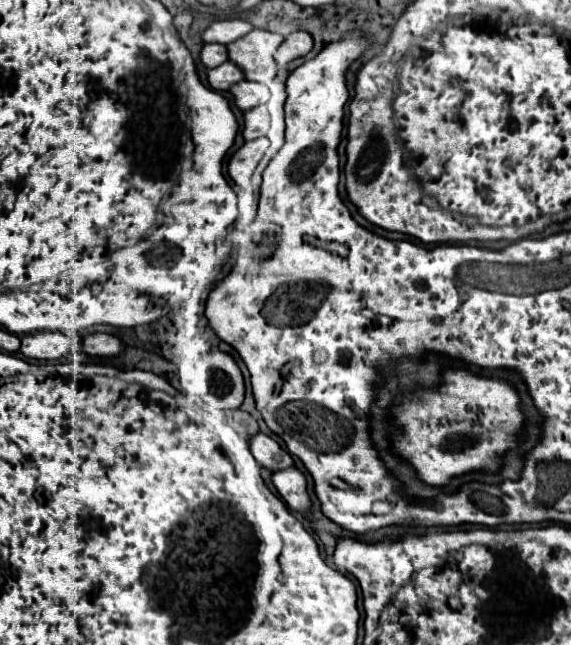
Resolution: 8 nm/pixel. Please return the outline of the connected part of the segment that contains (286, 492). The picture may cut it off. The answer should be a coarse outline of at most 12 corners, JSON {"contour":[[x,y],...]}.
{"contour":[[295,466],[271,474],[271,482],[305,516],[311,502],[307,480]]}

